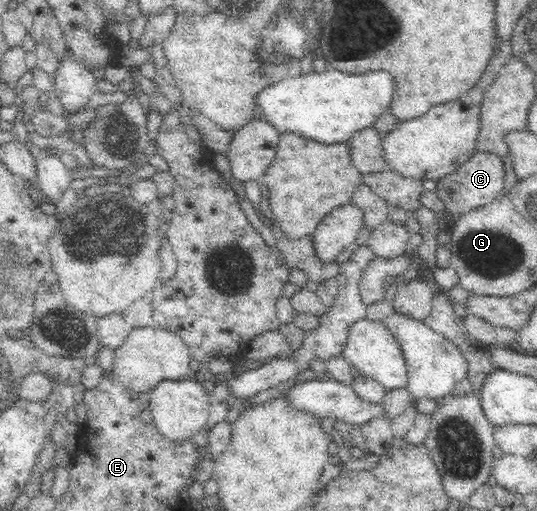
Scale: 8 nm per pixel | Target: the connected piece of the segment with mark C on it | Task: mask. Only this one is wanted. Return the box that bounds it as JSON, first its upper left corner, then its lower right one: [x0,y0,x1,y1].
[436,150,505,218]

